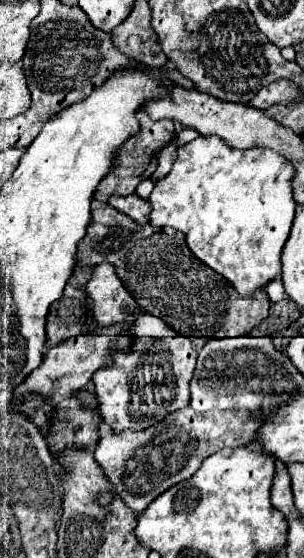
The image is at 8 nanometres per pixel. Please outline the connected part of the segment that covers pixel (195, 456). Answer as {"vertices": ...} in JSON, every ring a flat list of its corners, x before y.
{"vertices":[[188,406,172,412,148,430,112,432,106,438,100,438,94,458,104,470,106,480,110,480,110,490,98,494,98,502,108,510,112,498,118,496,134,512,144,512,144,508,148,508,148,504,152,504,152,500,156,500,162,492,182,480,188,480,210,454,226,446,236,448,252,444,252,436,256,436,256,428,260,428,260,420,254,416,256,414,248,412,248,408,198,414]]}

